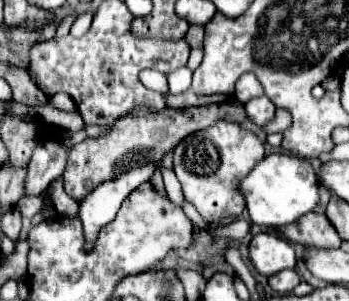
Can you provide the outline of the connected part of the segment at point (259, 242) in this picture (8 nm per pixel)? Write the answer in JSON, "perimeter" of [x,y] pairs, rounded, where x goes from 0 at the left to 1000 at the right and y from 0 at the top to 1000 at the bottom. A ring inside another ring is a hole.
{"perimeter":[[[742,774],[719,794],[713,860],[754,920],[777,920],[811,894],[840,894],[851,874],[828,801],[788,774]]]}

